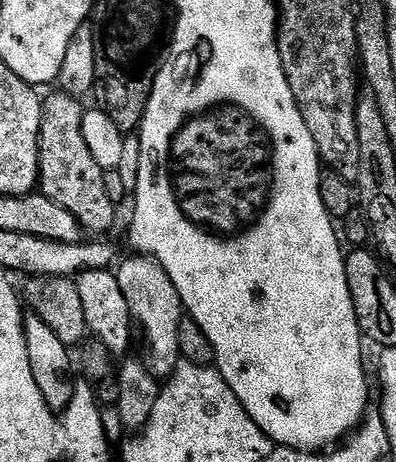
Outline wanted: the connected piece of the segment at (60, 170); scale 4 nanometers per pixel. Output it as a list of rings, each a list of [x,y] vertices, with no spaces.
[[[56,93],[44,100],[41,109],[41,144],[39,145],[40,194],[55,205],[67,209],[89,231],[109,231],[117,219],[115,200],[107,197],[105,171],[91,157],[87,141],[83,141],[83,117],[86,108],[76,95]]]

